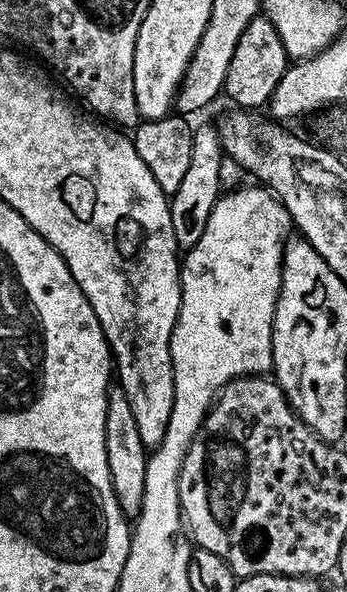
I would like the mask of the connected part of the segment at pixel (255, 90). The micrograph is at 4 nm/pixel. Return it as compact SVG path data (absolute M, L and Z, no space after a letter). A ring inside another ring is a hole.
M268 17L255 18L243 31L243 37L239 37L239 45L235 45L231 65L227 65L224 94L230 95L237 102L234 104L238 108L257 109L253 107L261 106L264 108L270 102L276 86L279 85L290 63L289 54L286 53L273 22Z

